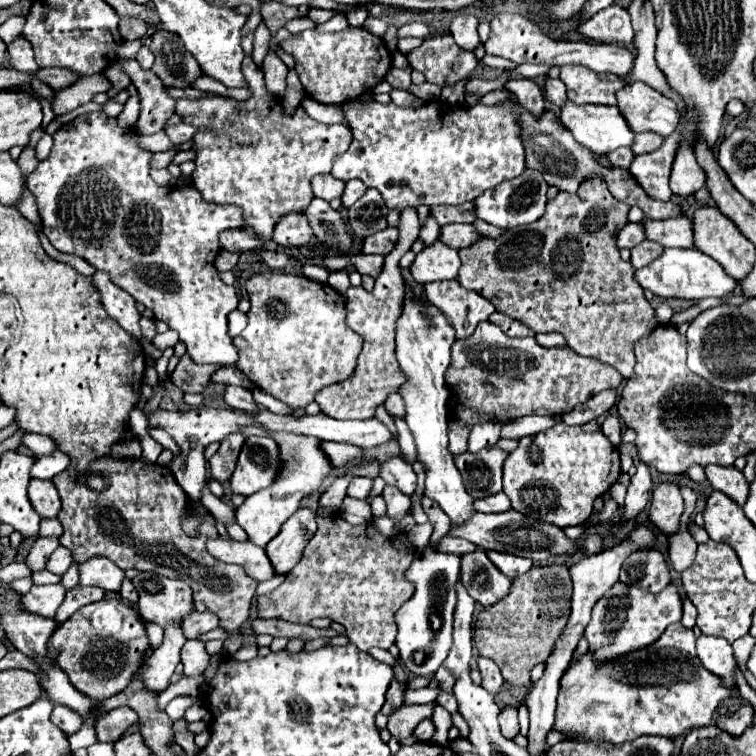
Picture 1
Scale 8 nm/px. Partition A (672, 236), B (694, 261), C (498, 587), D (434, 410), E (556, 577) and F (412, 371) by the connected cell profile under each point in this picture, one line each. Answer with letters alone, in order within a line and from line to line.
A
B
C
D F
E

